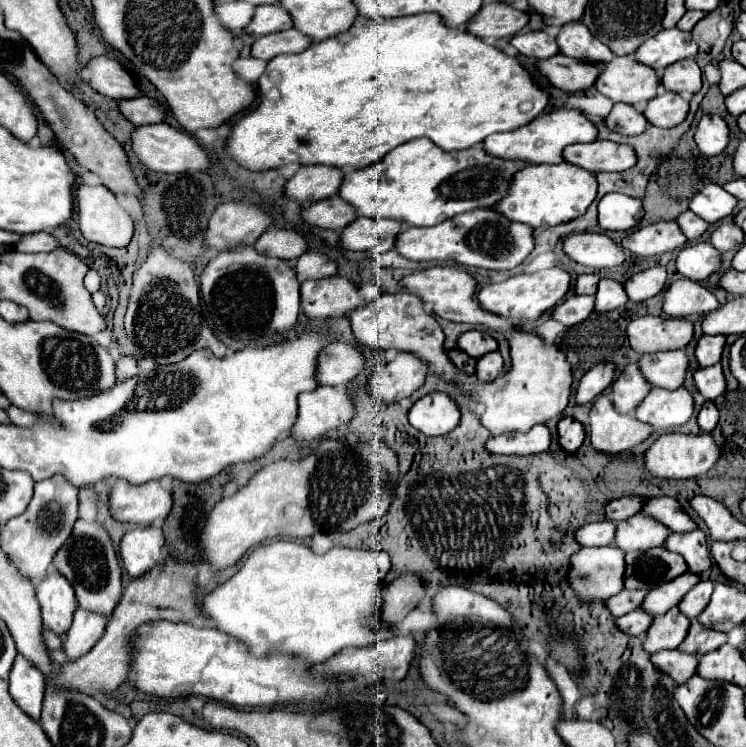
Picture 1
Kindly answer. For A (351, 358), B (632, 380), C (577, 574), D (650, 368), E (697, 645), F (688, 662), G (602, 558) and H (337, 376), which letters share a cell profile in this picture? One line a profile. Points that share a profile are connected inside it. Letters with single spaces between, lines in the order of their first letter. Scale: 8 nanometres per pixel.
A H
B
C G
D
E
F

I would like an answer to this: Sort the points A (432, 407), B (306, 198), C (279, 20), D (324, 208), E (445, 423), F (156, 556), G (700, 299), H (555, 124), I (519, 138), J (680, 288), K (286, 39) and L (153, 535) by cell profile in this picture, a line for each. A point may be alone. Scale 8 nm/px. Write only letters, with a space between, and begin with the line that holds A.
A E
B
C
D
F L
G J
H I
K

